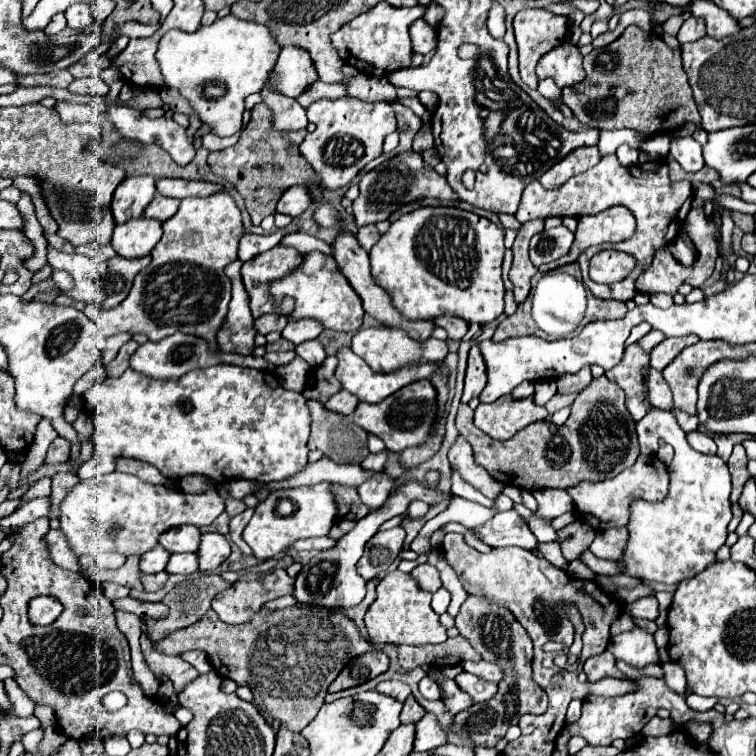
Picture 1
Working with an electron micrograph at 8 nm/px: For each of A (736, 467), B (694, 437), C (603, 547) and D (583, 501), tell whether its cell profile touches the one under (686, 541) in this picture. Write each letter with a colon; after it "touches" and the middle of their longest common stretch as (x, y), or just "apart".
A: touches (731, 482)
B: touches (695, 449)
C: touches (625, 543)
D: touches (650, 500)

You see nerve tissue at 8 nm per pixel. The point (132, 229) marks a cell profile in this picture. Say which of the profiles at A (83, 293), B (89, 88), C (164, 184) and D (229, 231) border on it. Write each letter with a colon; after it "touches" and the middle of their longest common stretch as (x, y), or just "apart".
A: touches (132, 258)
B: apart
C: apart
D: touches (159, 239)

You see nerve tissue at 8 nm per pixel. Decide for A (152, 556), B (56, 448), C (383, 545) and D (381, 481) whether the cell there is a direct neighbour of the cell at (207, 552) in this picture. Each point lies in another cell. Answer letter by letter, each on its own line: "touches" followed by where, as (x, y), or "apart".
A: apart
B: apart
C: apart
D: apart

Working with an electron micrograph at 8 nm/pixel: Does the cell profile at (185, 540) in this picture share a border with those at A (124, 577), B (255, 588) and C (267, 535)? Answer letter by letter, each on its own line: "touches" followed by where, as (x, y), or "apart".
A: apart
B: apart
C: apart

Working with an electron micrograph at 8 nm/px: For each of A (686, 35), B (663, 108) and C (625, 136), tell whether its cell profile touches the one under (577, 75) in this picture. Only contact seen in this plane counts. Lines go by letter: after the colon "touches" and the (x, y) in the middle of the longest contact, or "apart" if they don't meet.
A: apart
B: touches (579, 81)
C: apart

